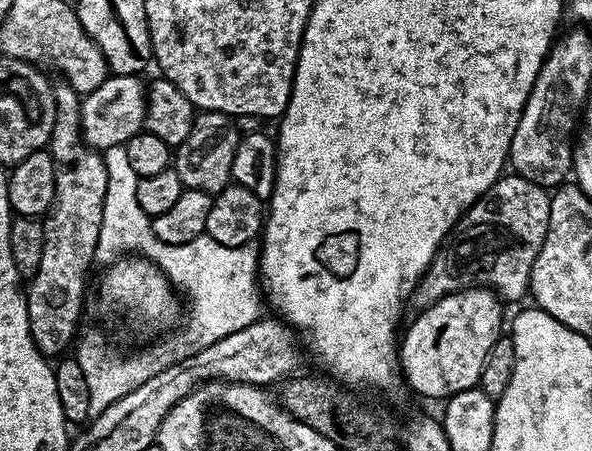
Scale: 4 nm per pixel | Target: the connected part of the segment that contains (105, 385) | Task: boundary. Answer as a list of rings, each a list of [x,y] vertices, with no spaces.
[[[113,145],[111,148],[103,152],[102,158],[105,165],[107,166],[107,193],[104,196],[103,204],[103,217],[102,217],[102,227],[99,228],[99,239],[95,248],[94,263],[100,267],[106,267],[110,263],[117,261],[118,258],[122,257],[124,254],[136,254],[140,257],[144,257],[149,261],[156,264],[161,271],[168,276],[168,280],[174,286],[174,289],[177,289],[186,299],[191,299],[191,314],[182,321],[182,324],[175,330],[172,331],[167,337],[158,339],[155,344],[151,344],[145,347],[143,350],[127,354],[124,357],[121,357],[117,354],[109,354],[109,348],[105,344],[102,336],[95,330],[85,331],[78,337],[78,340],[75,344],[75,349],[73,356],[76,358],[79,368],[83,371],[83,376],[86,377],[87,388],[90,390],[90,407],[88,408],[88,414],[91,418],[97,417],[98,414],[104,411],[104,409],[109,408],[116,400],[122,399],[123,396],[127,395],[129,392],[133,392],[135,388],[139,388],[140,385],[145,384],[147,380],[151,380],[152,376],[157,376],[159,372],[163,372],[164,368],[167,368],[173,365],[174,362],[181,361],[185,357],[189,357],[196,350],[201,350],[203,348],[210,347],[211,344],[215,343],[216,340],[222,339],[225,336],[231,335],[233,332],[239,331],[240,328],[245,328],[247,325],[256,322],[257,319],[262,317],[263,310],[261,310],[261,302],[263,306],[263,298],[261,295],[261,288],[259,285],[259,267],[260,267],[260,249],[258,245],[253,242],[248,242],[247,244],[241,245],[225,245],[219,243],[217,240],[210,238],[209,234],[200,234],[199,237],[195,237],[194,240],[189,240],[185,244],[167,244],[166,241],[159,240],[154,234],[152,219],[148,214],[143,212],[143,208],[139,207],[139,200],[136,199],[136,189],[138,188],[139,177],[135,172],[134,168],[128,163],[127,152],[124,146]]]

